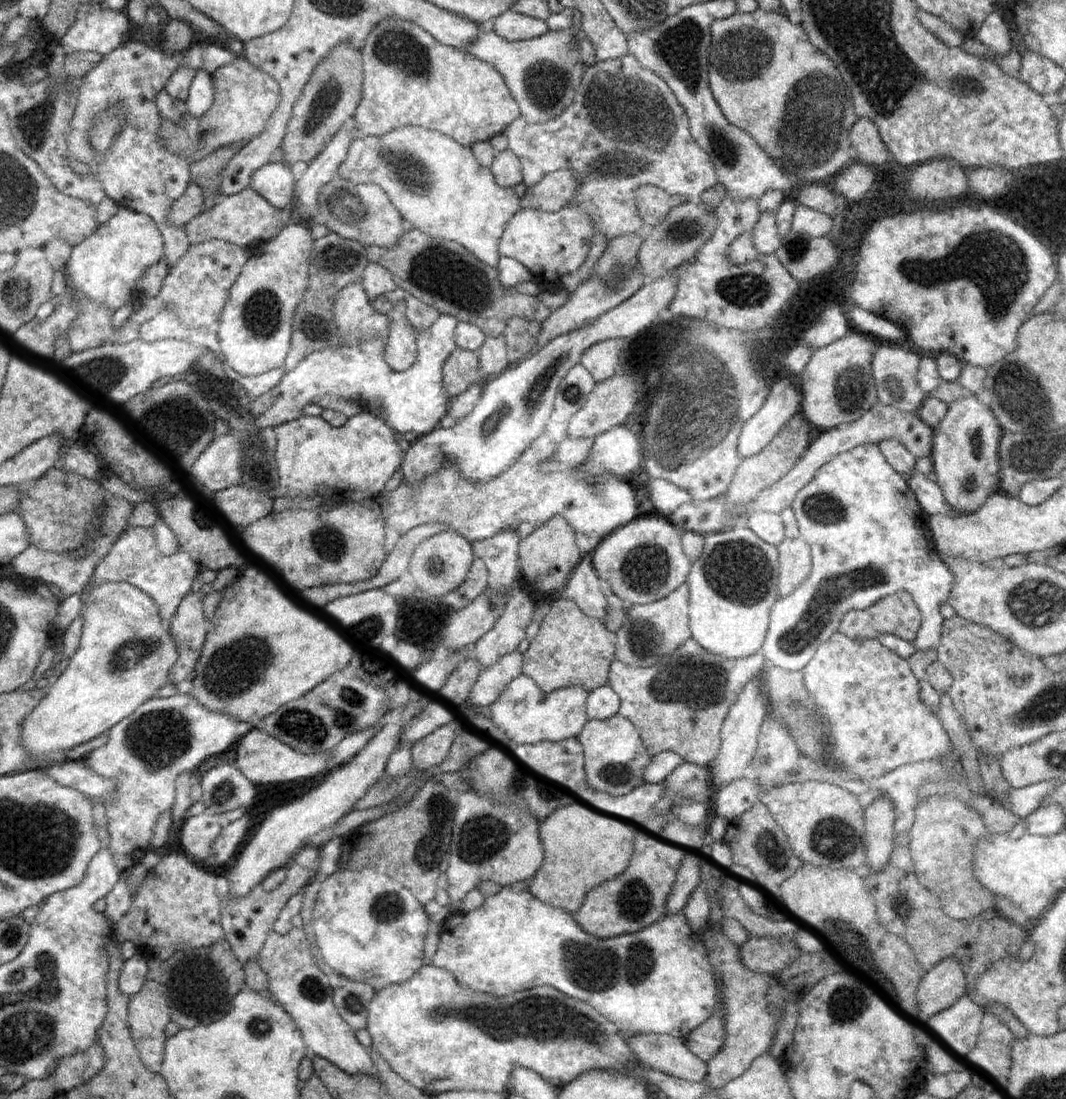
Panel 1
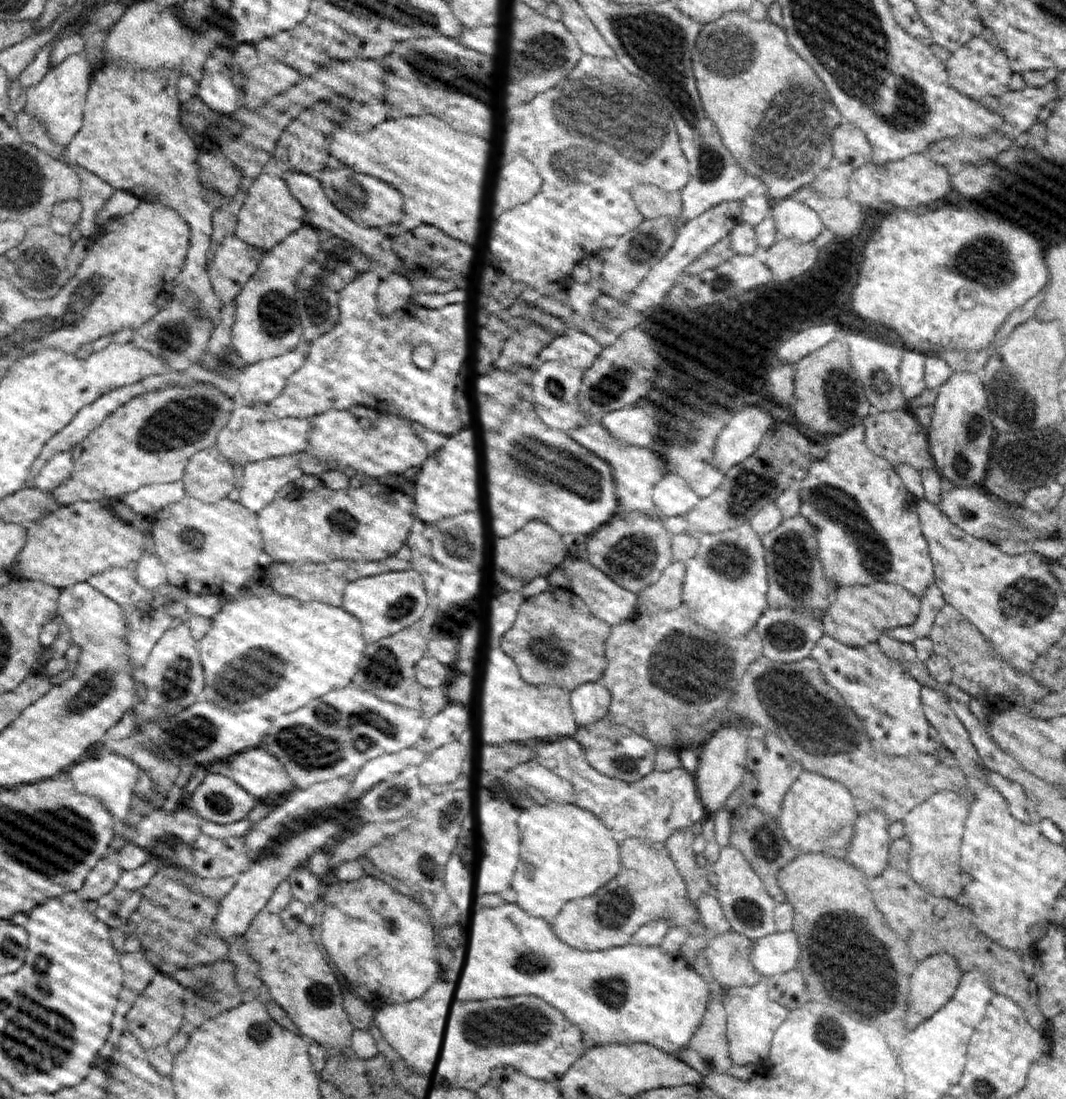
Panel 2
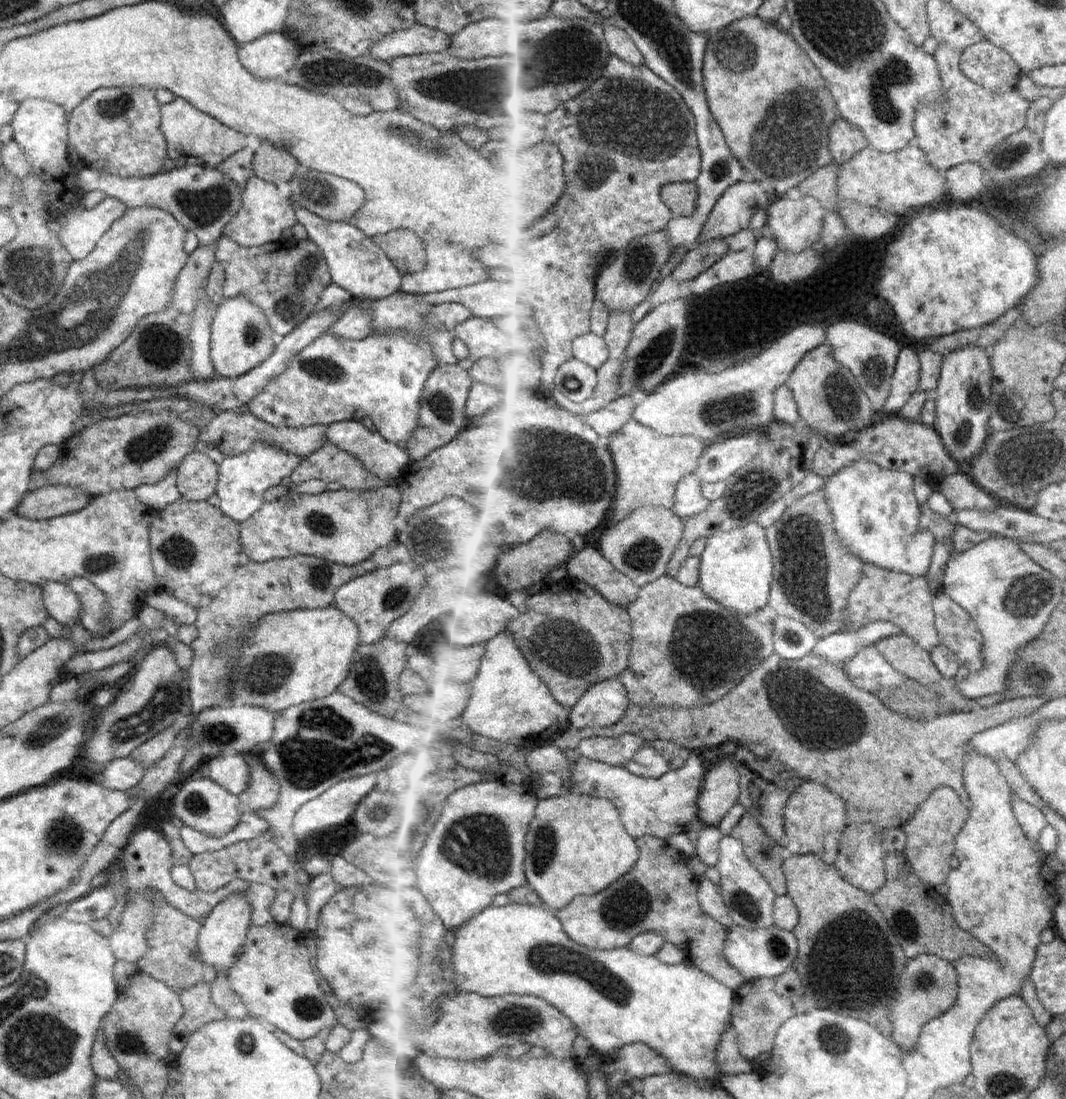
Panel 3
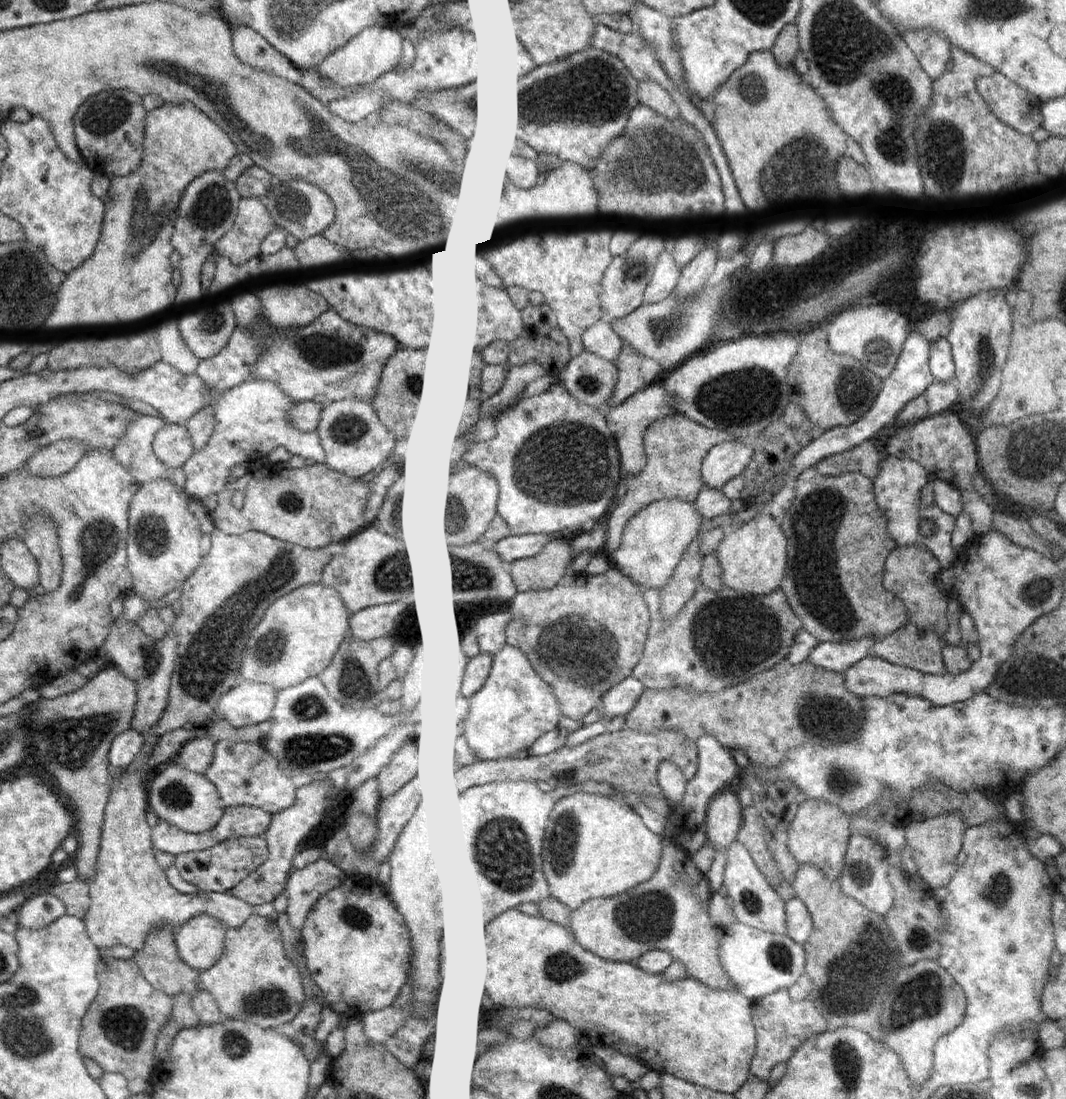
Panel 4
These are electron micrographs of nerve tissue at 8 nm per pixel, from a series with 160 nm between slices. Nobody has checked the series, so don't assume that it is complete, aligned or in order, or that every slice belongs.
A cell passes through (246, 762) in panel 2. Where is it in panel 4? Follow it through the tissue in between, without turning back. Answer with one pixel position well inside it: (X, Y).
(196, 756)

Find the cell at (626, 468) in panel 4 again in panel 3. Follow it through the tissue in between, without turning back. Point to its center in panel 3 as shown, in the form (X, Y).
(610, 422)

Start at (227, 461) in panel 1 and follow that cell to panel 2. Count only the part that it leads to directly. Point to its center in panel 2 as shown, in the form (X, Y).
(254, 434)

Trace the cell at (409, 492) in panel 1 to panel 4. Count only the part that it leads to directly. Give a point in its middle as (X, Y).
(555, 465)

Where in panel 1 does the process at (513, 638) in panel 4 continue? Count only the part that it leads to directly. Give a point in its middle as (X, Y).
(571, 649)

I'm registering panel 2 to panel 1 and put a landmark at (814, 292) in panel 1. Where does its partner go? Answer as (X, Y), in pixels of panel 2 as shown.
(810, 287)

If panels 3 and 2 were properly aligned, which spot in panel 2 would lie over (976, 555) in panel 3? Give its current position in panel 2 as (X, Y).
(972, 561)

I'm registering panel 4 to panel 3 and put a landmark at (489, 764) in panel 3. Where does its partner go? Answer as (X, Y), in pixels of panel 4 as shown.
(505, 766)

